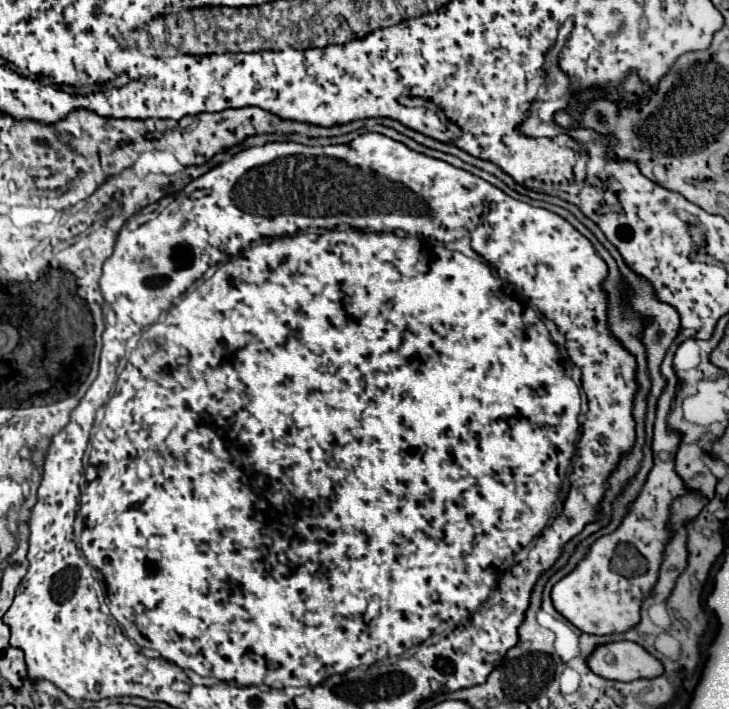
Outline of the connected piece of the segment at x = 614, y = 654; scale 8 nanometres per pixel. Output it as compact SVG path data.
M632 641L598 645L588 657L588 667L600 677L616 681L634 681L638 677L652 679L664 671L656 657Z

